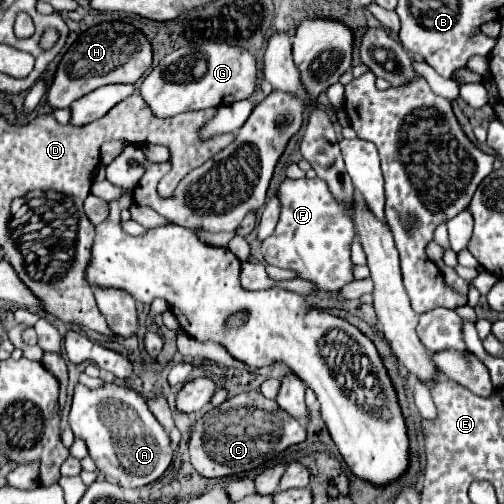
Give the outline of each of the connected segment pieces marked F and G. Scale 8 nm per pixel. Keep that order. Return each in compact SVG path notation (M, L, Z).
M284 179L280 189L278 189L278 199L280 199L280 221L274 229L274 233L264 239L262 243L262 257L266 263L282 267L282 269L290 269L296 273L298 279L310 281L316 285L318 293L314 293L314 297L318 299L336 299L336 301L344 301L344 297L340 297L340 289L354 281L352 269L354 263L350 259L350 245L352 239L356 235L354 231L354 221L350 211L346 209L344 203L340 203L328 189L328 183L324 183L322 179Z
M204 43L168 53L142 81L140 95L156 117L172 117L186 111L200 111L248 99L254 87L256 59L246 49L226 43Z

